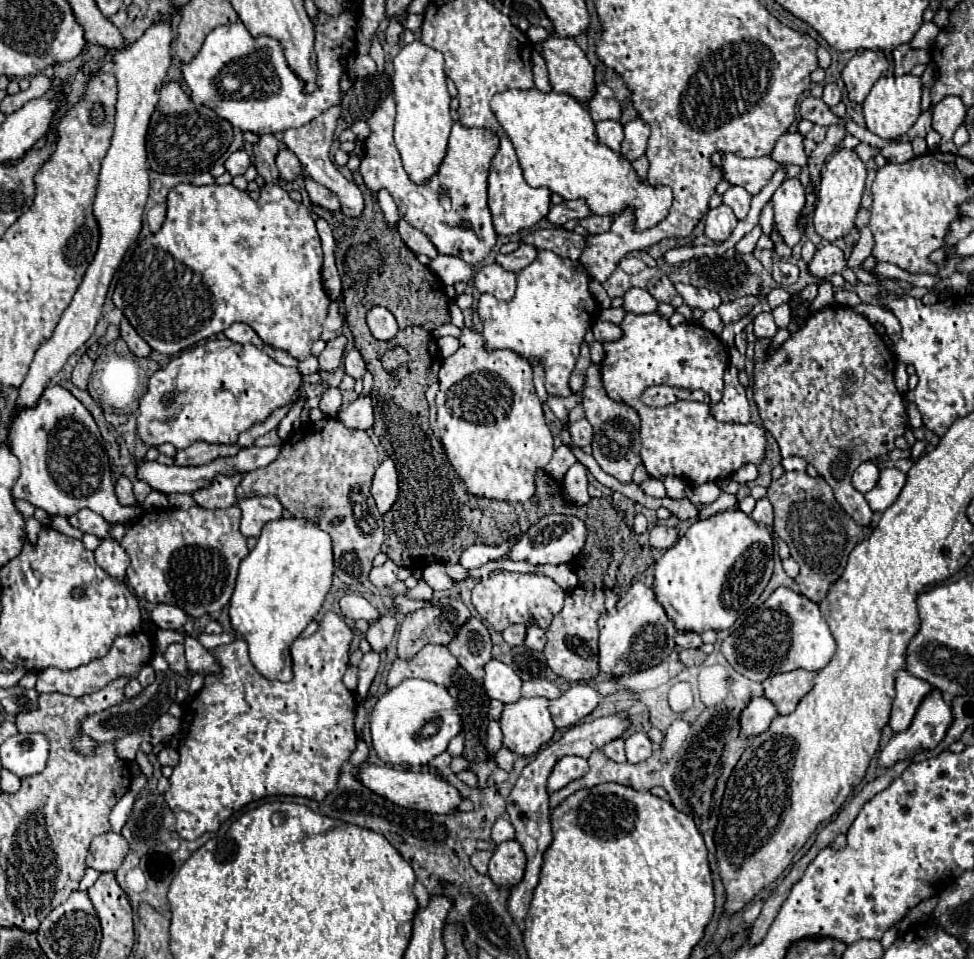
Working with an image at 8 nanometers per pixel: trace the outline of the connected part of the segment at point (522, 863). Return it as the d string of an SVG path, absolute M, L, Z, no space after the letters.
M506 840L496 846L490 858L488 876L498 882L498 886L516 886L522 880L526 868L526 854L518 840Z

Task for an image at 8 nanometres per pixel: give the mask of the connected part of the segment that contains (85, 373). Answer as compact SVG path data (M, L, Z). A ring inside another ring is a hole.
M84 354L84 356L78 360L78 364L74 366L74 372L72 372L72 382L74 382L74 386L78 386L80 390L86 390L88 378L90 378L90 374L92 374L92 366L94 366L94 362Z

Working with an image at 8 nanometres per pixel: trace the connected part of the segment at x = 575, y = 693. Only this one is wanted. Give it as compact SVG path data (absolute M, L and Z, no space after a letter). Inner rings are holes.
M576 684L562 696L550 700L550 712L556 728L568 728L588 716L600 702L600 694L588 684Z

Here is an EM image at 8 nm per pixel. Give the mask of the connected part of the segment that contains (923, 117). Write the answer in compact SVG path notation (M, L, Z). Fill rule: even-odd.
M924 112L914 122L914 126L908 130L908 138L910 140L914 140L914 138L926 138L926 134L928 134L930 128L932 128L932 114L930 112Z

